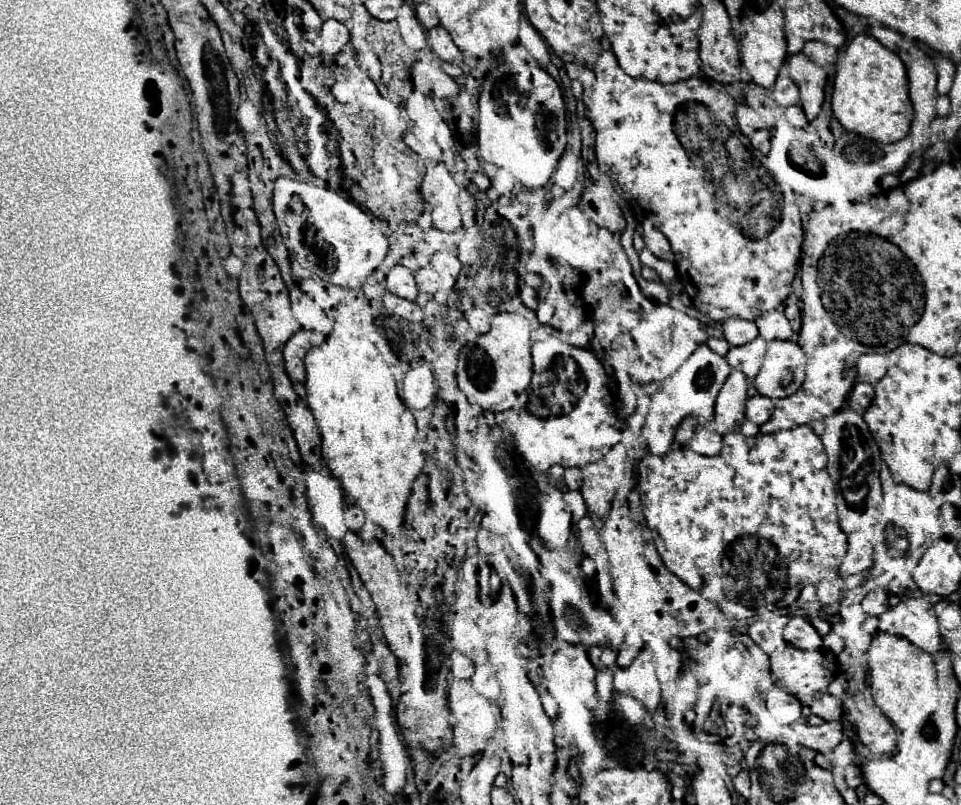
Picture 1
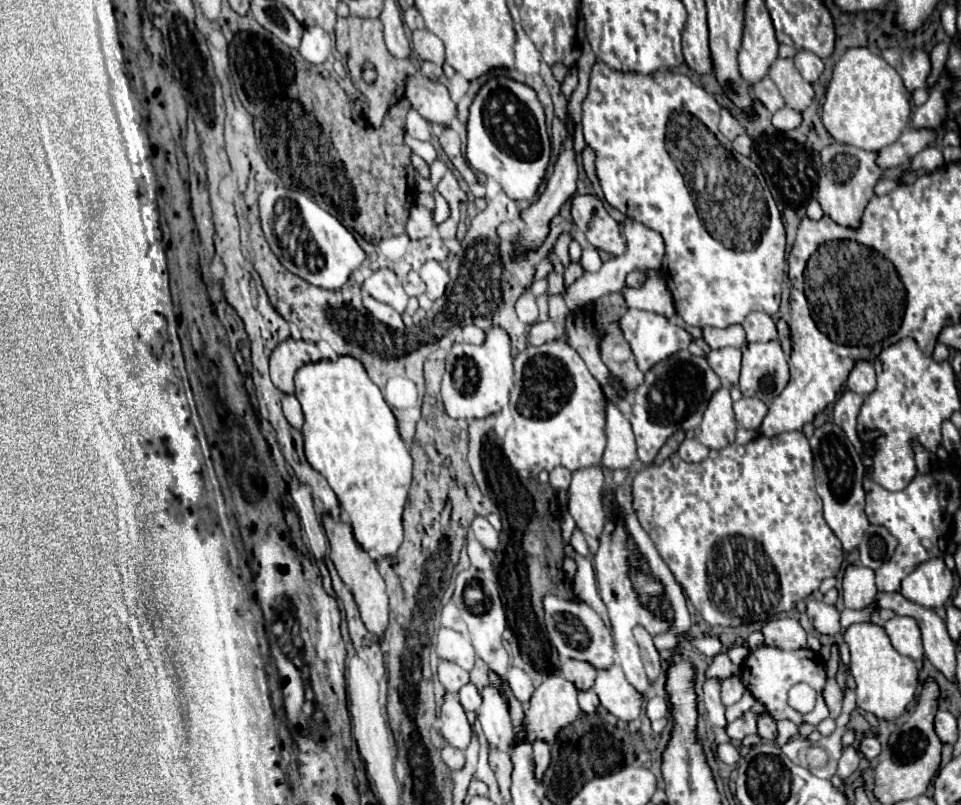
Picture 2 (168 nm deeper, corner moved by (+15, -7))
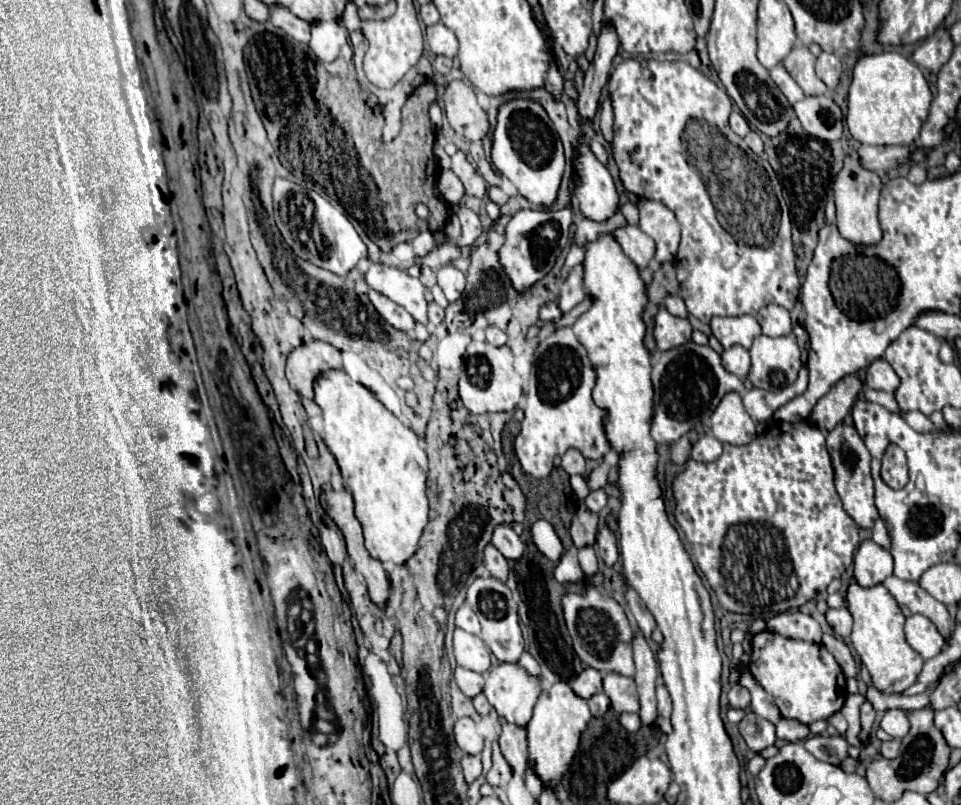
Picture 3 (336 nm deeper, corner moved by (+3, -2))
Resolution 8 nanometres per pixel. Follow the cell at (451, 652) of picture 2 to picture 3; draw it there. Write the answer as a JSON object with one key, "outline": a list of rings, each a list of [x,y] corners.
{"outline":[[[460,628],[454,630],[454,656],[458,666],[468,668],[478,674],[486,674],[490,668],[490,650],[474,634],[468,634]]]}

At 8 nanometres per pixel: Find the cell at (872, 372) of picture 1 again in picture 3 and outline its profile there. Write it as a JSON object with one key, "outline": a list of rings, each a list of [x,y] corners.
{"outline":[[[878,358],[868,366],[866,386],[884,392],[896,392],[896,388],[900,386],[900,378],[884,358]]]}

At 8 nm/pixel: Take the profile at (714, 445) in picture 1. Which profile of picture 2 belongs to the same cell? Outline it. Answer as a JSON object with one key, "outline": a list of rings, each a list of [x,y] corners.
{"outline":[[[684,439],[678,447],[678,455],[684,461],[692,461],[692,463],[700,463],[708,457],[708,447],[704,447],[698,439]]]}

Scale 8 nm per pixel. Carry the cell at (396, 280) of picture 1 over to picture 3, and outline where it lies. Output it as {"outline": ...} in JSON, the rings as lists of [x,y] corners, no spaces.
{"outline":[[[370,264],[368,272],[364,274],[364,280],[372,290],[404,306],[416,322],[424,326],[428,324],[428,314],[426,314],[428,302],[424,298],[426,288],[418,278],[412,278],[398,268],[390,268],[384,264]]]}

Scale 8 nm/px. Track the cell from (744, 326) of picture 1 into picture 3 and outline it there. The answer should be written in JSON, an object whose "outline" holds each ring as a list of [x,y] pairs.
{"outline":[[[714,316],[710,320],[712,334],[718,338],[718,342],[728,350],[734,344],[740,344],[744,348],[752,346],[752,340],[760,336],[760,324],[754,316]]]}

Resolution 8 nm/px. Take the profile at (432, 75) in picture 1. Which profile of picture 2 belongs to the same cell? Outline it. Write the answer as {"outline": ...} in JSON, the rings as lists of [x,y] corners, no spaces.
{"outline":[[[420,71],[406,77],[404,97],[410,101],[412,109],[432,123],[446,127],[456,115],[456,105],[452,103],[448,89],[438,81],[430,81]]]}

